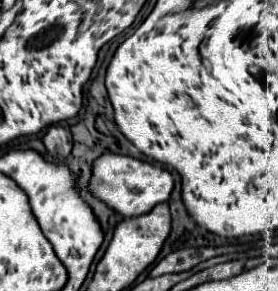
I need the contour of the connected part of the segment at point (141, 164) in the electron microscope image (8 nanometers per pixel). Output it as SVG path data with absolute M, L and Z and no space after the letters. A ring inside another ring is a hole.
M101 155L93 163L91 171L93 171L91 193L103 199L111 209L115 209L125 217L137 217L149 213L157 203L167 201L175 187L175 179L167 169L127 155Z

